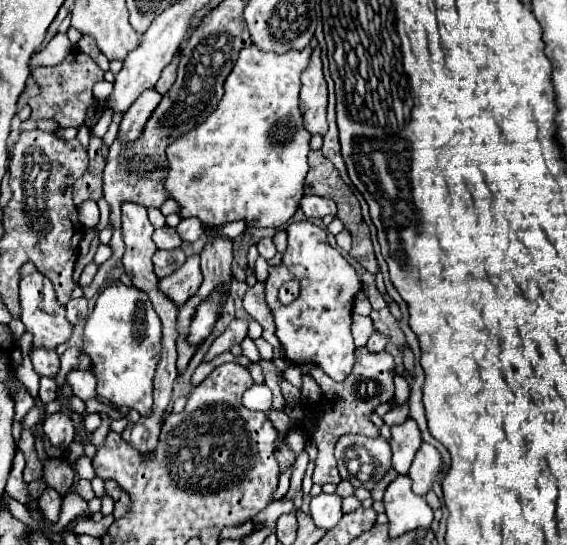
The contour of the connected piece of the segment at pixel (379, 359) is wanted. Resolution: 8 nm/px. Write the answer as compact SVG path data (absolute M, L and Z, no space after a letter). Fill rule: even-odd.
M365 347L361 349L361 357L355 359L353 365L353 373L345 379L345 381L333 381L325 371L313 367L311 369L311 377L317 381L317 385L321 387L321 401L315 405L307 405L305 417L299 421L299 425L303 429L307 429L309 417L313 419L313 427L307 429L311 441L317 445L319 455L315 461L315 471L313 471L313 481L319 485L325 483L339 483L339 471L337 471L337 461L333 457L333 449L335 443L339 441L339 437L343 437L345 433L361 433L367 437L379 437L379 429L373 425L371 421L371 413L381 405L381 403L389 403L395 397L395 383L393 383L393 371L395 371L395 363L391 353L381 351L381 353L369 353Z

